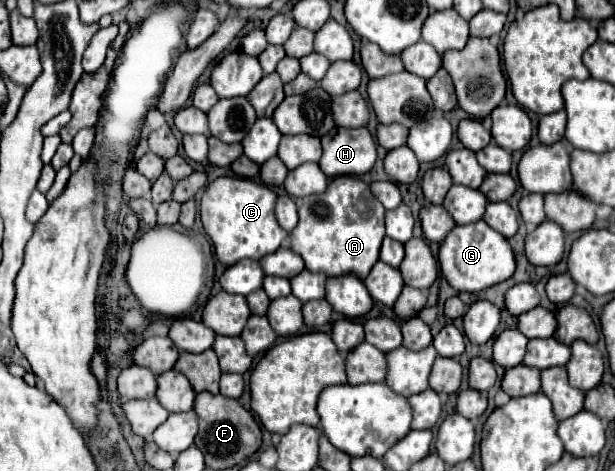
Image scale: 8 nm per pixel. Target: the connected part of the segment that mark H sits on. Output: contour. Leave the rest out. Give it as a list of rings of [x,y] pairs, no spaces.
[[[338,127],[330,137],[322,139],[324,155],[318,161],[326,177],[362,175],[376,163],[376,143],[366,127],[346,129]]]

